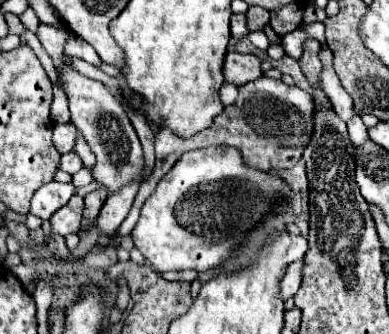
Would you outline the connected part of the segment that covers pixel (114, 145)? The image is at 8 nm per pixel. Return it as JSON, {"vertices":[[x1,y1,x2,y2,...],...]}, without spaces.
{"vertices":[[66,65,60,73,60,83,70,101,72,123,84,133,88,145,92,147,92,151,96,155,94,179,112,193,114,189,122,187,122,183,134,179,138,175,138,169,142,167,144,155,142,155,138,135,136,135,124,107,120,105,120,101,100,81,92,81,88,77,76,73,70,65]]}

